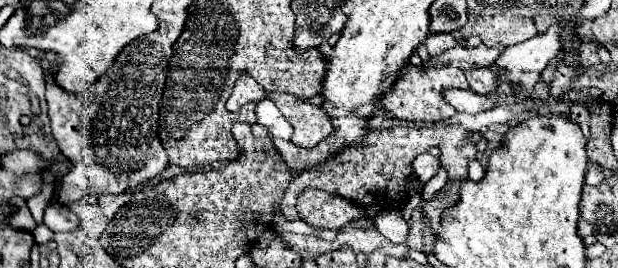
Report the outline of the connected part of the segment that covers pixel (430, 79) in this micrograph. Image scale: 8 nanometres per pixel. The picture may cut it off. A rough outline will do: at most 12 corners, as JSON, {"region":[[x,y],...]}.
{"region":[[405,64],[377,102],[391,118],[441,122],[447,88],[469,88],[455,66]]}

